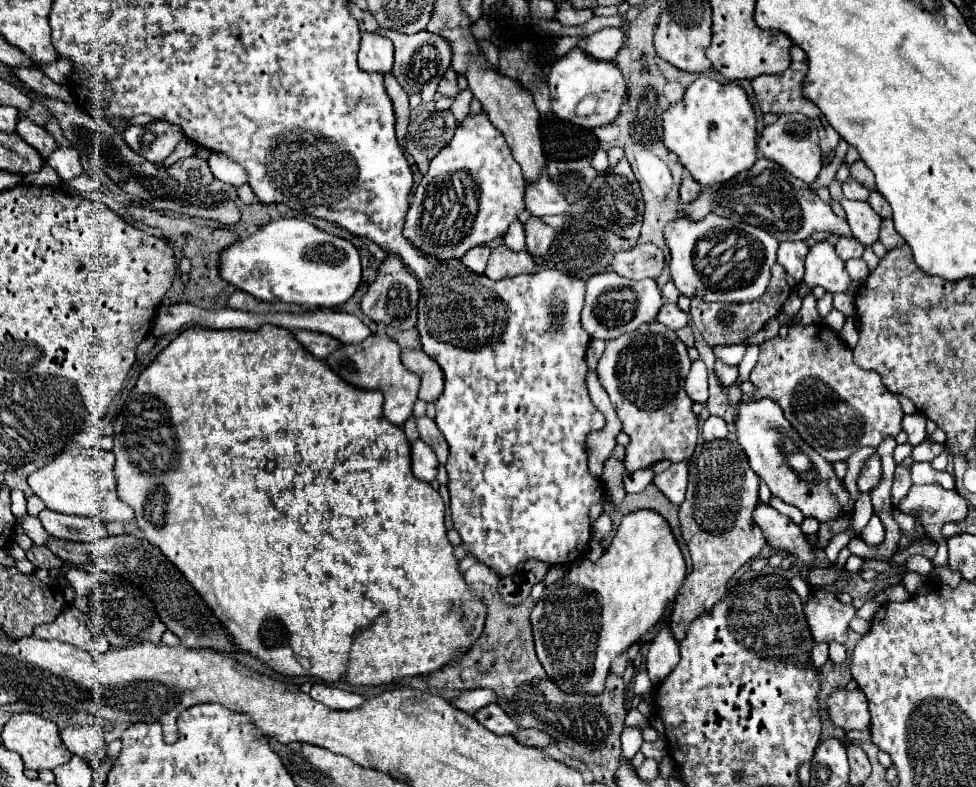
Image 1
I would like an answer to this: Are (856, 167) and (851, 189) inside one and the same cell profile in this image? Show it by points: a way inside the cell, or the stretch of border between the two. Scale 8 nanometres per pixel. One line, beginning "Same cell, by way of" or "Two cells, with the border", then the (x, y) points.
Two cells, with the border (851, 175), (855, 180), (857, 180), (858, 183), (863, 184), (863, 186), (870, 188), (872, 191)

